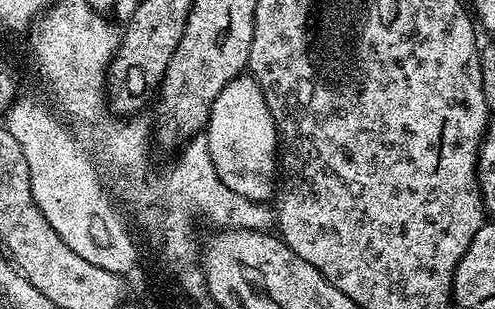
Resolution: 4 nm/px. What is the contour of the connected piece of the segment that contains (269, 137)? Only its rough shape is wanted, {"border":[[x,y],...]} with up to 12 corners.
{"border":[[253,76],[220,90],[204,135],[228,190],[275,195],[278,131]]}

